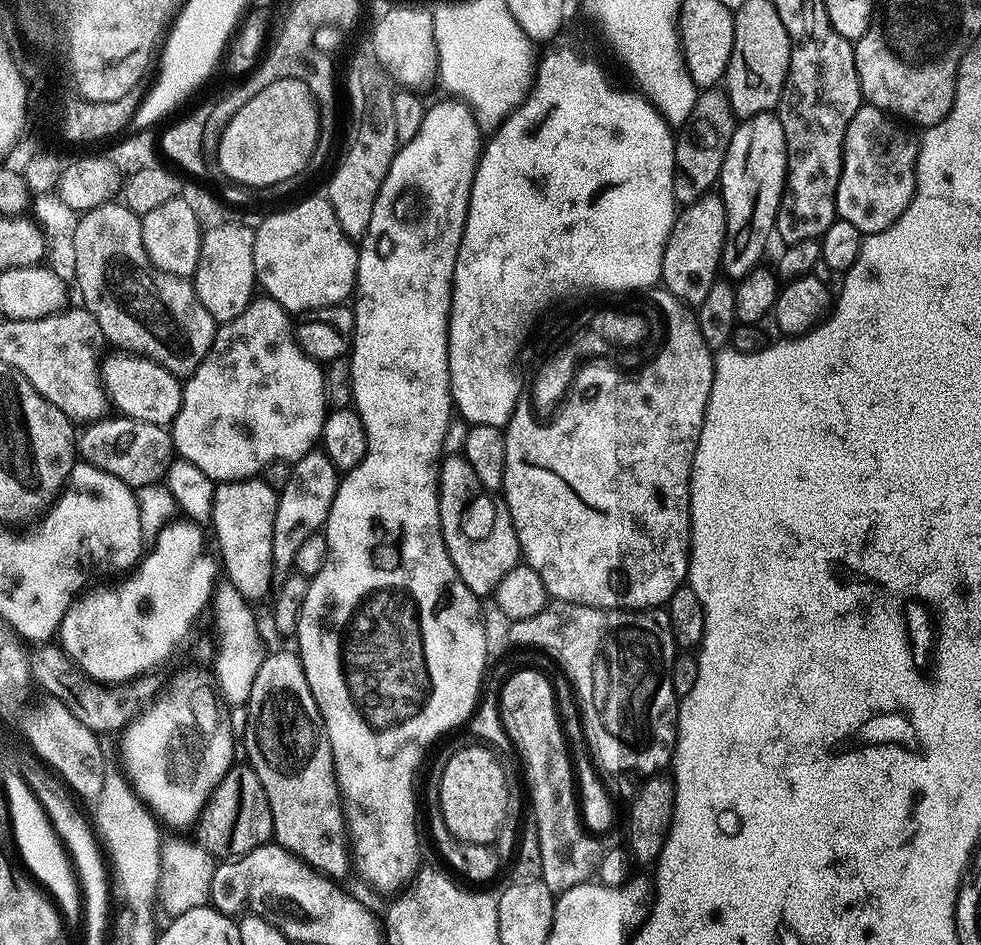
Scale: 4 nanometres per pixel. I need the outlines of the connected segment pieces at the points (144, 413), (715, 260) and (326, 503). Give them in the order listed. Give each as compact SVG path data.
M112 354L104 364L104 376L111 403L115 411L138 422L154 422L171 425L172 419L182 406L184 393L181 381L172 372L158 366L144 356L131 354Z
M703 194L695 200L693 204L685 204L676 213L676 220L672 224L672 229L668 235L668 241L666 242L666 250L664 251L664 257L662 258L662 274L660 279L662 281L663 287L667 291L671 292L672 295L683 300L685 304L689 306L699 306L701 302L706 298L706 294L712 289L713 284L717 283L718 276L716 276L716 271L720 272L722 265L720 262L720 255L724 249L724 239L726 238L726 206L724 205L724 199L719 196L719 194Z
M323 450L307 452L291 467L290 480L285 488L278 492L276 517L274 518L272 563L275 575L280 578L293 571L298 546L302 546L302 542L306 542L306 538L310 538L323 529L341 478L341 473L334 466L334 462L330 462L330 458Z

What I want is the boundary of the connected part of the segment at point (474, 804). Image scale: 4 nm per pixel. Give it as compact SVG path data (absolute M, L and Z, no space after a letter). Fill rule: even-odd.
M472 742L469 748L451 753L441 780L441 810L446 830L464 842L491 845L499 834L506 813L506 777L491 747Z

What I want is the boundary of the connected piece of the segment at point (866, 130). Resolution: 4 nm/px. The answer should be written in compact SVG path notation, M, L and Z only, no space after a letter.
M867 102L861 103L860 109L850 118L844 135L844 161L836 191L836 214L839 219L858 226L858 230L862 234L886 230L903 214L906 206L910 206L912 197L916 194L918 144L914 136L912 140L912 136L907 130L909 131L899 119L893 118L881 108L875 108L874 105Z

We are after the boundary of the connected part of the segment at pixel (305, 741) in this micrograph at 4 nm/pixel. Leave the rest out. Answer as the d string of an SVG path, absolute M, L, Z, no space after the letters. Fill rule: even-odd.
M269 651L258 667L246 705L249 720L248 729L244 732L244 748L248 751L246 760L252 765L254 774L258 774L262 790L266 790L275 843L290 850L325 876L341 878L340 876L350 872L350 850L346 841L346 825L332 747L328 741L328 732L324 728L320 707L314 702L314 694L310 694L310 682L306 682L299 651L291 651Z

